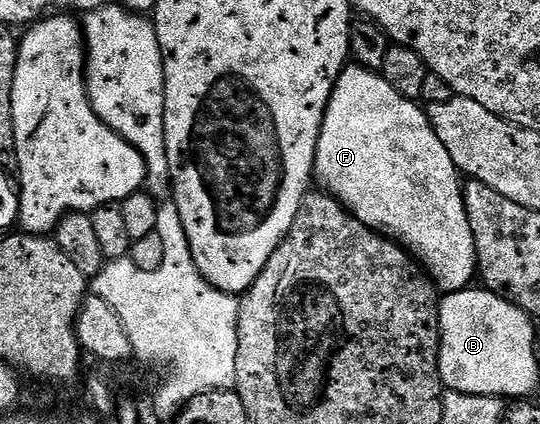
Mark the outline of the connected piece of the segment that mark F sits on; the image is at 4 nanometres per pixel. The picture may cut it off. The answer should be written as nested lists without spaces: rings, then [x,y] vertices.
[[[348,66],[341,72],[322,122],[322,130],[318,138],[318,150],[316,151],[314,176],[318,184],[320,180],[319,187],[329,196],[333,196],[351,216],[358,218],[358,222],[362,222],[368,228],[375,228],[381,236],[396,241],[405,251],[411,252],[415,259],[428,271],[433,283],[441,293],[461,292],[473,283],[478,272],[476,266],[477,248],[474,246],[470,222],[466,218],[462,177],[457,172],[450,154],[446,154],[446,146],[442,146],[442,142],[438,142],[438,134],[434,134],[434,130],[430,126],[427,111],[417,101],[407,100],[402,94],[398,94],[398,90],[394,90],[394,86],[390,86],[390,82],[386,82],[386,78],[381,73],[371,72],[359,66]]]

